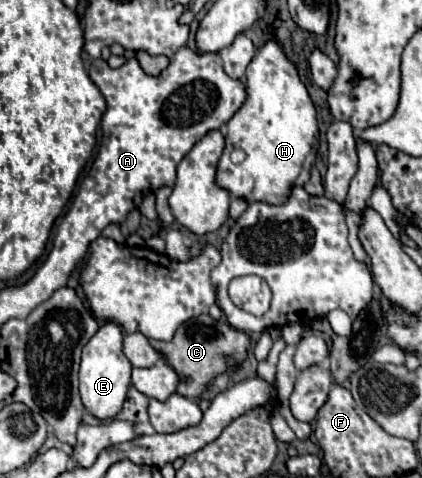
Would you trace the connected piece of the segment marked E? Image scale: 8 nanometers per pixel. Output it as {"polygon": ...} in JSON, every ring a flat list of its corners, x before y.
{"polygon":[[106,320,98,332,88,340,88,344,82,350,82,362,80,362,80,396,84,406,100,420,114,418,126,400,126,392,130,388,130,370,132,364,122,352,122,328,116,322]]}

